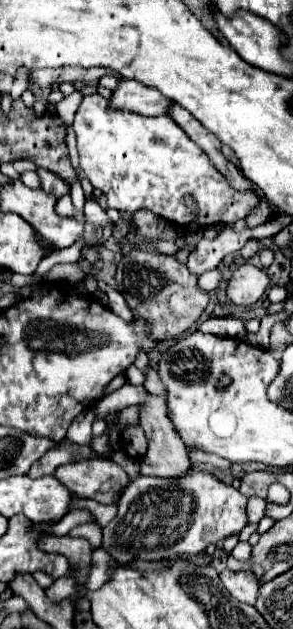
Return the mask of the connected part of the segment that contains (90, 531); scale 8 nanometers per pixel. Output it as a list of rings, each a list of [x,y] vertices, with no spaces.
[[[97,523],[79,525],[69,531],[69,537],[85,537],[91,543],[91,549],[99,549],[101,545],[101,527]]]

